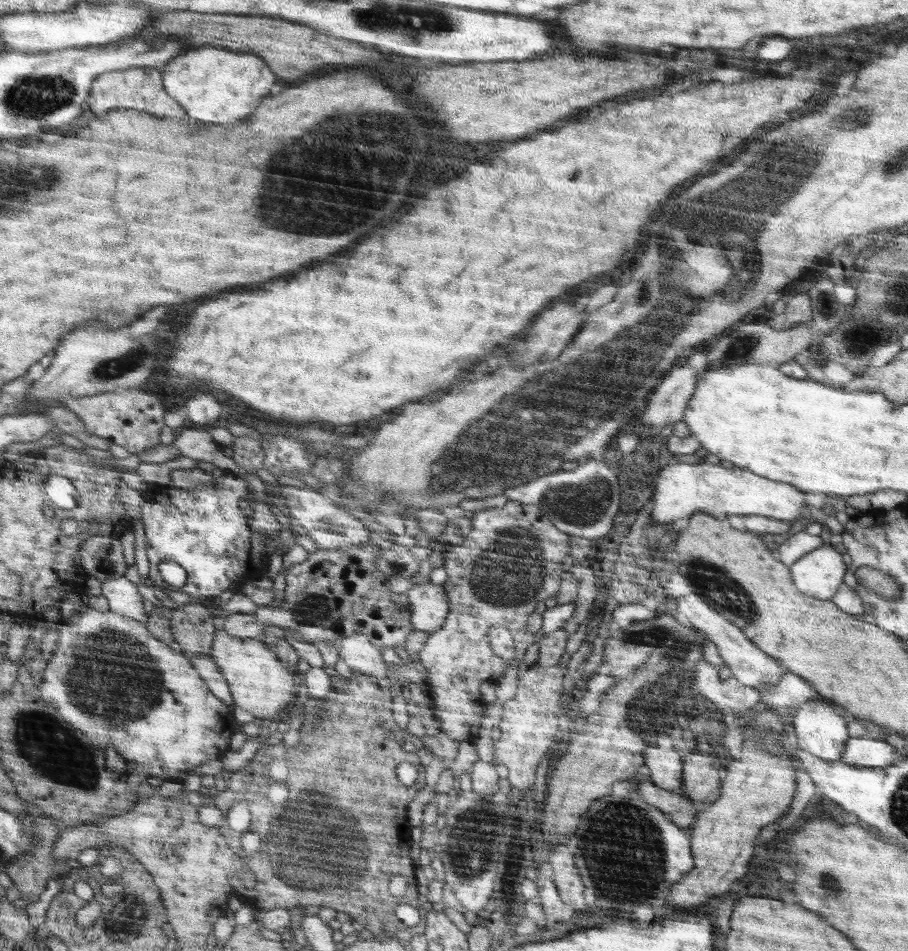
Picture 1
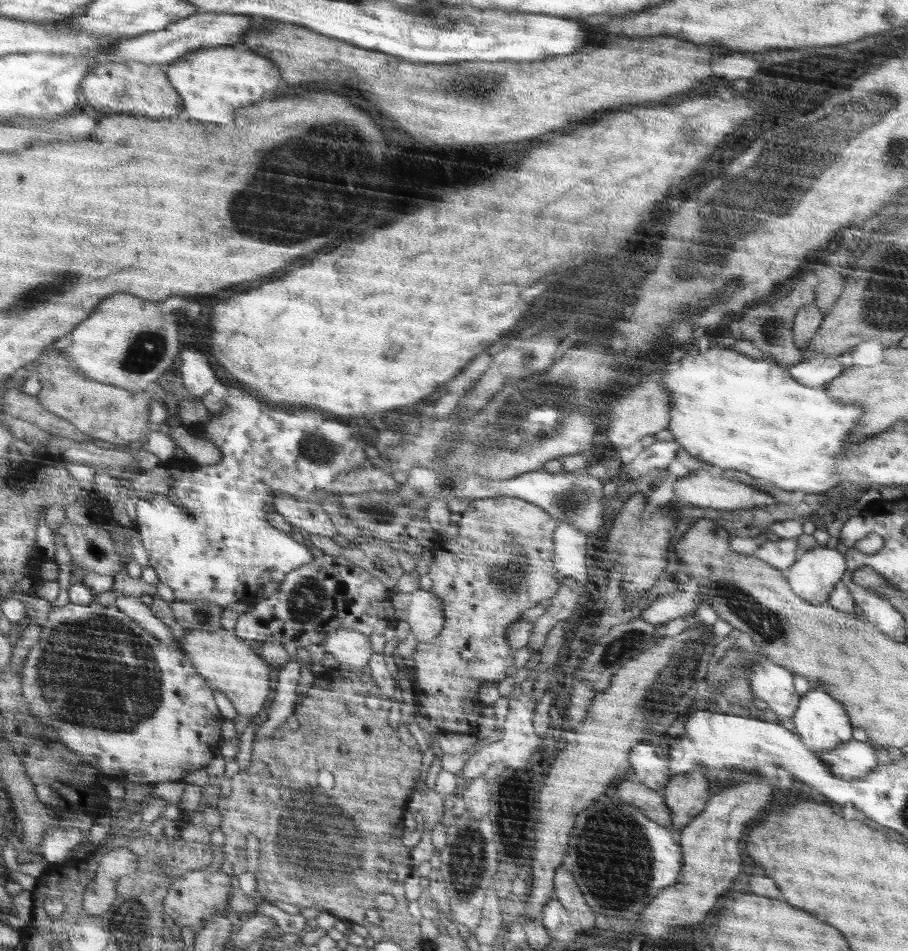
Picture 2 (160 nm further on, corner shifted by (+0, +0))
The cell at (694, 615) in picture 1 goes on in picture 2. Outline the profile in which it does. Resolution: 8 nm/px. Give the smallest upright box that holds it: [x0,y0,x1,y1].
[749,653,801,719]

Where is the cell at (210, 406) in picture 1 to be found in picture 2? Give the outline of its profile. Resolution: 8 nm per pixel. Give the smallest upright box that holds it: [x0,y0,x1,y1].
[178,346,218,402]

